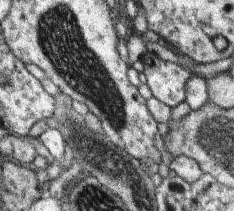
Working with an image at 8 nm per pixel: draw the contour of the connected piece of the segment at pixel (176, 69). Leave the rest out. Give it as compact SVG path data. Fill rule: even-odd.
M146 53L140 61L145 66L145 83L156 99L171 109L184 102L185 85L194 73L151 53Z

